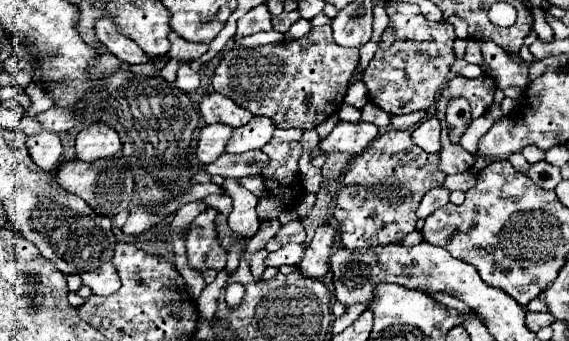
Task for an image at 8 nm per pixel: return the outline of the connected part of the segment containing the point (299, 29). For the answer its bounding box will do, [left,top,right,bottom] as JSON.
[286,18,312,38]

